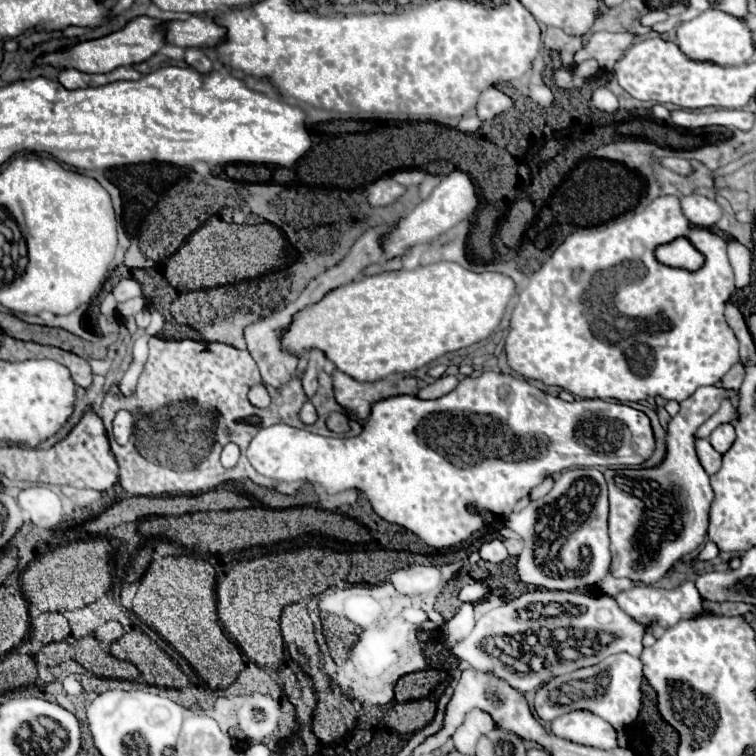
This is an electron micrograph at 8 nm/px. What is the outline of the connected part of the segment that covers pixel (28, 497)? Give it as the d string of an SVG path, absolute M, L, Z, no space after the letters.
M32 486L28 490L22 490L18 496L18 502L22 510L28 512L30 520L38 528L56 530L62 524L64 512L60 498L46 486Z

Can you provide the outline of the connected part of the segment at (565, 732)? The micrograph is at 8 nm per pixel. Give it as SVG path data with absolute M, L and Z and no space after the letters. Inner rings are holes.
M576 710L552 720L552 734L576 744L612 750L616 748L616 730L592 712Z

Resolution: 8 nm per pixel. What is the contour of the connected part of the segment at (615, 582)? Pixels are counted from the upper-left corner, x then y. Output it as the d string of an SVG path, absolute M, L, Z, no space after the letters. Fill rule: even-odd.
M608 574L604 580L602 580L602 592L606 592L606 594L610 594L610 596L616 596L618 592L622 592L622 590L628 590L628 588L632 588L634 586L634 582L632 580L626 580L626 578L614 578L612 574Z

